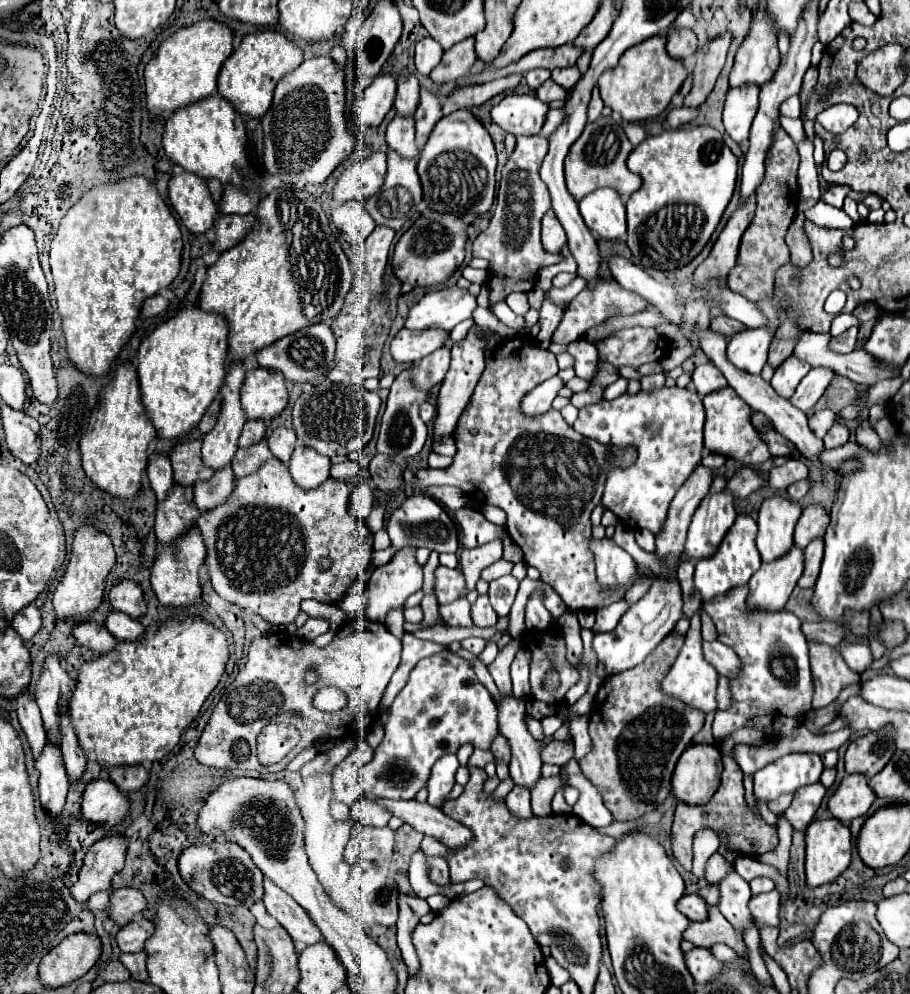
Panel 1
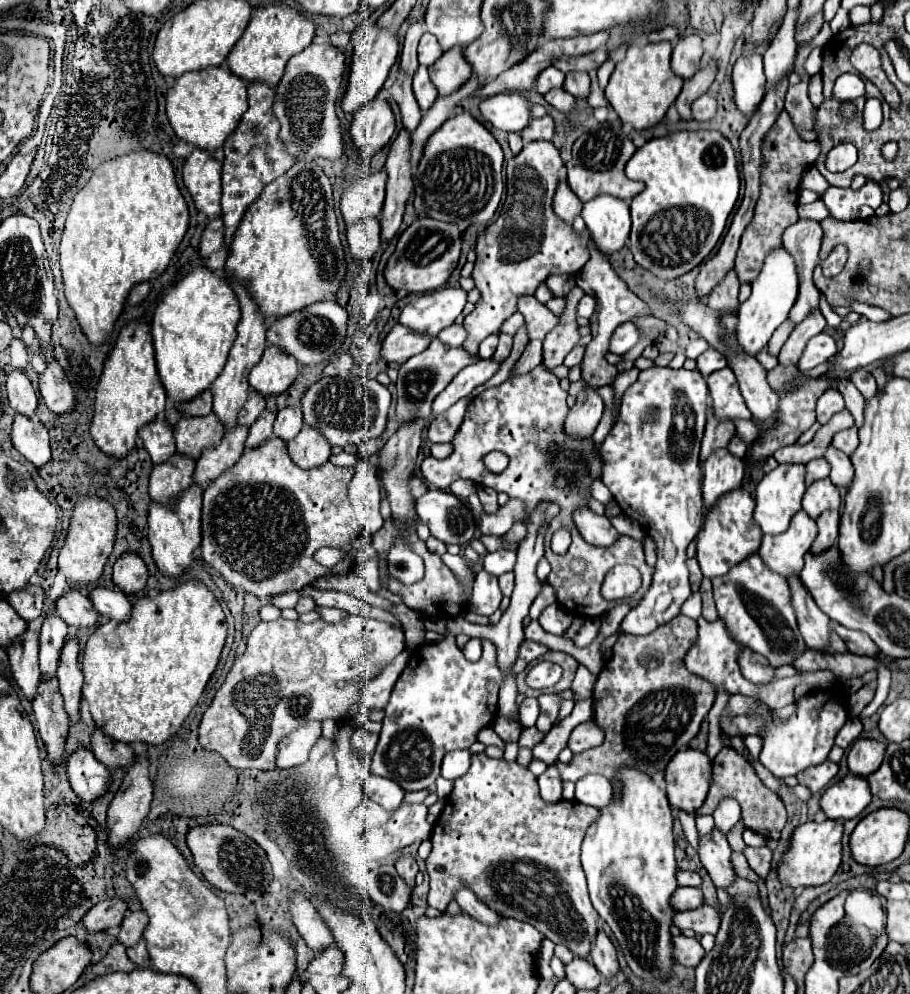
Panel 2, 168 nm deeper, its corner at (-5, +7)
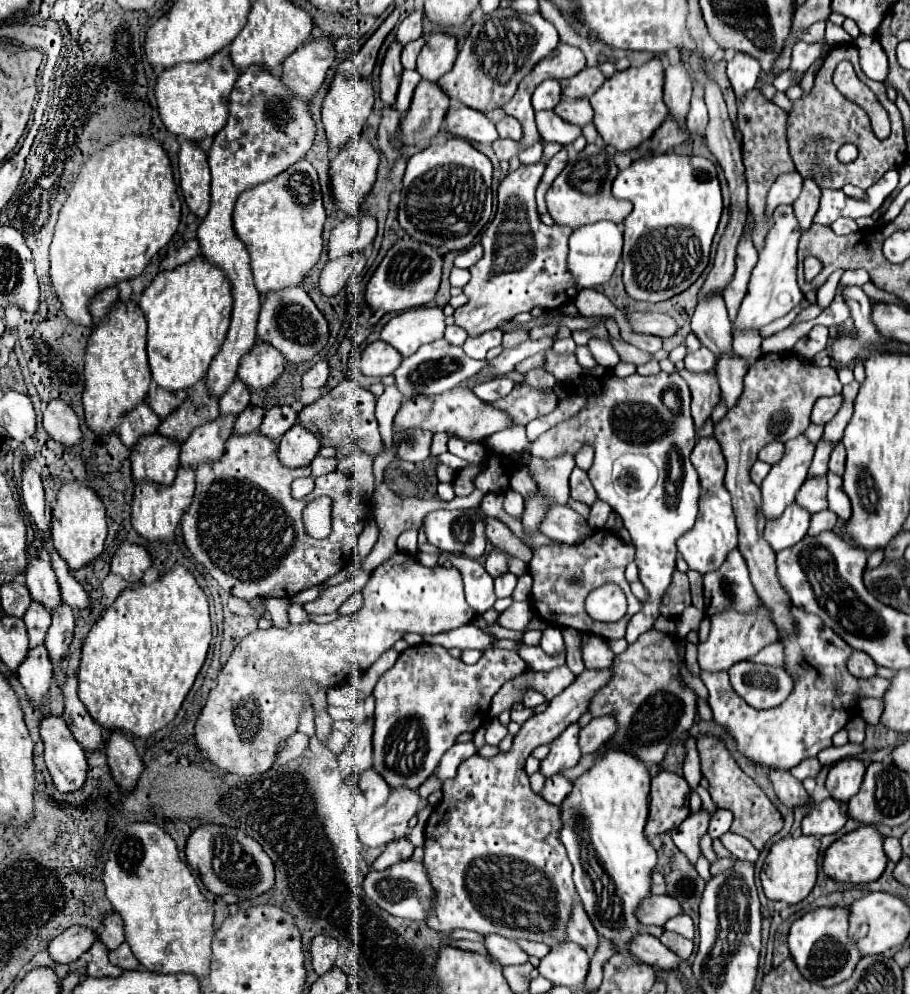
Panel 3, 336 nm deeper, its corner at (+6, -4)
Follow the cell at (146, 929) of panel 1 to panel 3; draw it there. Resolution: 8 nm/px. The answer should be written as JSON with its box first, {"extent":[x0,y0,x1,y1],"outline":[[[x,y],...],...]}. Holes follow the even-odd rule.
{"extent":[99,913,125,949],"outline":[[[109,913],[103,919],[103,931],[99,935],[99,939],[103,941],[105,947],[115,949],[125,941],[125,931],[123,931],[123,921],[119,919],[117,913]]]}

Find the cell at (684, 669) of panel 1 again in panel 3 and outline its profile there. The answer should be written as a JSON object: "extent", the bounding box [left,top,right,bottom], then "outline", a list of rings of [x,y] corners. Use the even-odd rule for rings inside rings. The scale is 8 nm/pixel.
{"extent":[697,603,779,671],"outline":[[[761,603],[753,615],[743,615],[733,609],[721,611],[711,617],[709,639],[705,643],[697,645],[699,667],[705,671],[727,671],[735,663],[749,659],[751,655],[759,653],[765,645],[771,645],[775,641],[779,641],[779,631],[771,619],[771,611],[767,605]]]}

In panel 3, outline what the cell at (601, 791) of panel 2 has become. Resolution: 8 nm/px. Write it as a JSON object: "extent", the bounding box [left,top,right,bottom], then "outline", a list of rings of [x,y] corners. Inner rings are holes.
{"extent":[539,775,571,805],"outline":[[[553,775],[553,777],[545,779],[545,787],[541,789],[539,795],[551,805],[559,805],[565,799],[567,791],[571,791],[571,783],[561,775]]]}

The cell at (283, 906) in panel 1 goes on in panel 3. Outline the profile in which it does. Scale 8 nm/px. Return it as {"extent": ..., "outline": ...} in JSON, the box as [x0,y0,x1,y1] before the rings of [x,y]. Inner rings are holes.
{"extent":[311,935,341,975],"outline":[[[319,935],[313,939],[311,943],[311,963],[317,975],[325,975],[333,969],[337,957],[339,957],[341,945],[325,935]]]}

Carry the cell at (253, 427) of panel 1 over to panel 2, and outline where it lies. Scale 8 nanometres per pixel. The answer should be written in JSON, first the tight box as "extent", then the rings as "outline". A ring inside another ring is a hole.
{"extent":[238,390,266,426],"outline":[[[252,390],[248,394],[248,402],[242,408],[242,414],[238,416],[238,424],[240,426],[252,426],[264,410],[266,410],[266,400],[262,396],[258,396],[258,392]]]}

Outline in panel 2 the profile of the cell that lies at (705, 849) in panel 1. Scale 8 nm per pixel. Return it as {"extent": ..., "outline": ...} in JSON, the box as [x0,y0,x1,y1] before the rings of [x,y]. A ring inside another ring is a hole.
{"extent":[696,816,716,836],"outline":[[[696,816],[696,826],[698,826],[698,834],[700,834],[700,836],[712,834],[714,828],[716,828],[712,816]]]}

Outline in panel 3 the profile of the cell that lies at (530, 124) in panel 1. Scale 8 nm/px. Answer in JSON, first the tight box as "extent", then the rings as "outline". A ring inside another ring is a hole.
{"extent":[445,107,499,145],"outline":[[[471,107],[449,109],[445,115],[445,131],[457,139],[489,145],[499,137],[495,125],[481,111],[475,111]]]}

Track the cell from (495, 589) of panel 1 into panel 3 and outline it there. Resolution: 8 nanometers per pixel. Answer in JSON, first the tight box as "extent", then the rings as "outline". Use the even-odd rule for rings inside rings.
{"extent":[495,571,517,597],"outline":[[[511,571],[499,575],[495,579],[495,593],[497,593],[497,597],[511,597],[515,585],[517,585],[517,575],[513,575]]]}

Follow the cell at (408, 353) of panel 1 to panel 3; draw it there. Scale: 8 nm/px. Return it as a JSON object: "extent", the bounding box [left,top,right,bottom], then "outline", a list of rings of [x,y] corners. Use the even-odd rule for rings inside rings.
{"extent":[359,341,403,377],"outline":[[[375,341],[363,349],[359,359],[359,369],[363,375],[385,377],[385,375],[391,375],[401,361],[403,357],[391,345],[383,341]]]}

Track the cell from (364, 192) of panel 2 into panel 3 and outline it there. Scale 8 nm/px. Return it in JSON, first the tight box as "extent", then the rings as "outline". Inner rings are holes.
{"extent":[327,215,377,261],"outline":[[[359,215],[357,219],[345,217],[333,231],[327,243],[329,261],[343,255],[359,255],[377,235],[377,221],[371,215]]]}

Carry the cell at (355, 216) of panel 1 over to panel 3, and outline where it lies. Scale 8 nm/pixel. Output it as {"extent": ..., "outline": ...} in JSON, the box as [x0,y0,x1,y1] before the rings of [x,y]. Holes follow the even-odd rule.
{"extent":[319,255,365,297],"outline":[[[347,255],[343,259],[329,261],[325,265],[325,269],[321,271],[321,275],[319,275],[319,291],[321,291],[321,295],[327,295],[327,297],[337,295],[341,291],[341,287],[347,283],[347,279],[355,271],[361,271],[363,267],[365,267],[365,259],[361,255],[357,255],[357,257]]]}

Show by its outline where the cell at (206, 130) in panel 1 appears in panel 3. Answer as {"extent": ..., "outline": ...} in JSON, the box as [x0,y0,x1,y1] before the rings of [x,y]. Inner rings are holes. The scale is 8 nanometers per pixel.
{"extent":[155,49,239,141],"outline":[[[229,49],[215,53],[211,59],[195,63],[179,63],[163,73],[159,73],[155,83],[155,97],[159,105],[159,115],[165,127],[189,141],[201,141],[213,137],[229,117],[229,93],[237,81],[239,71],[229,57]]]}

